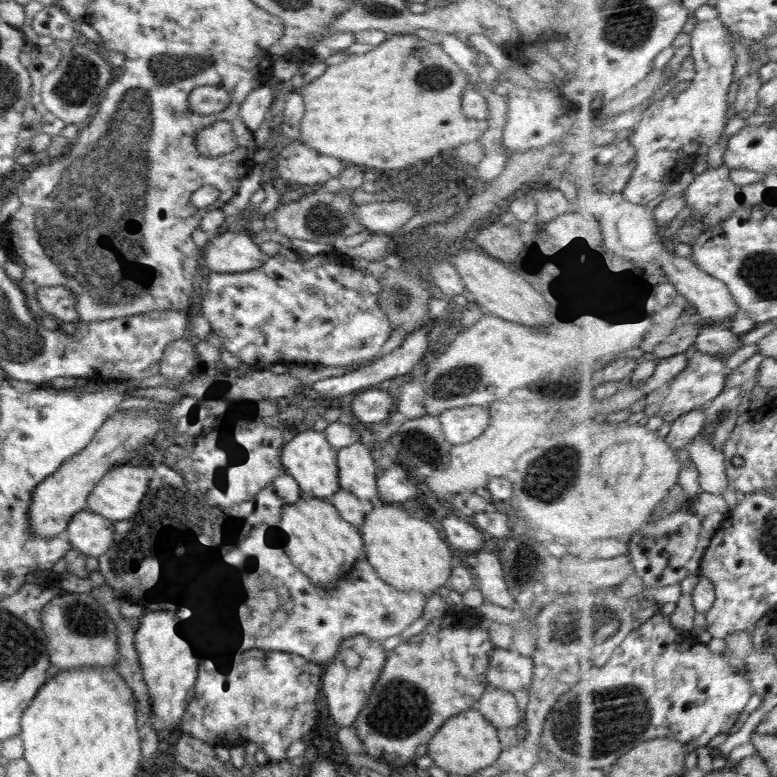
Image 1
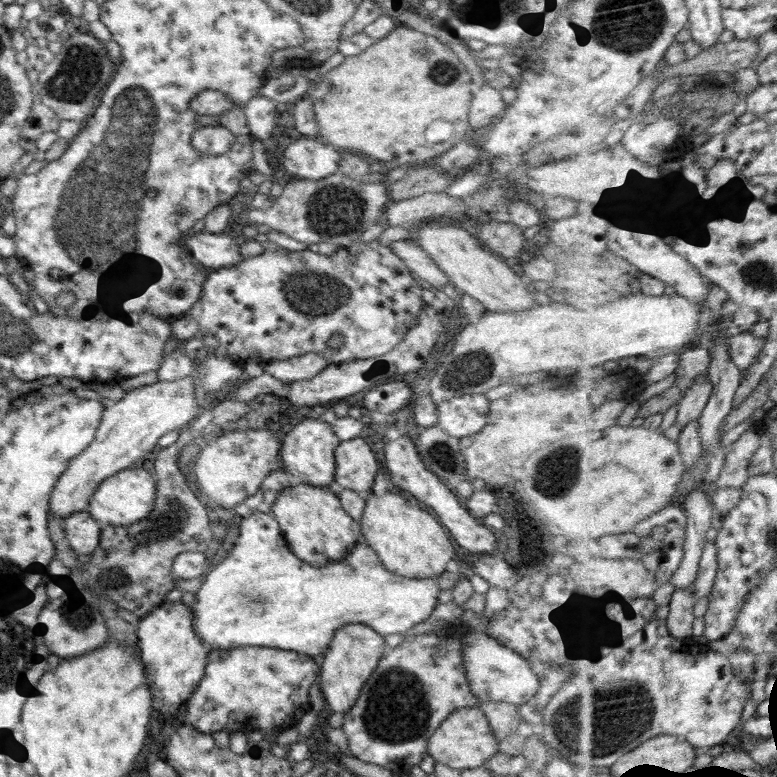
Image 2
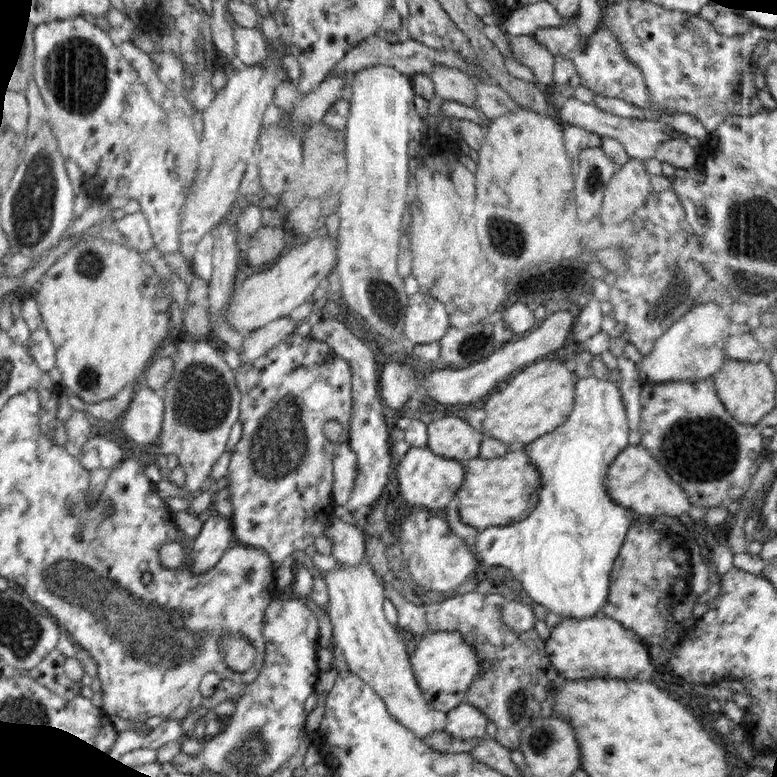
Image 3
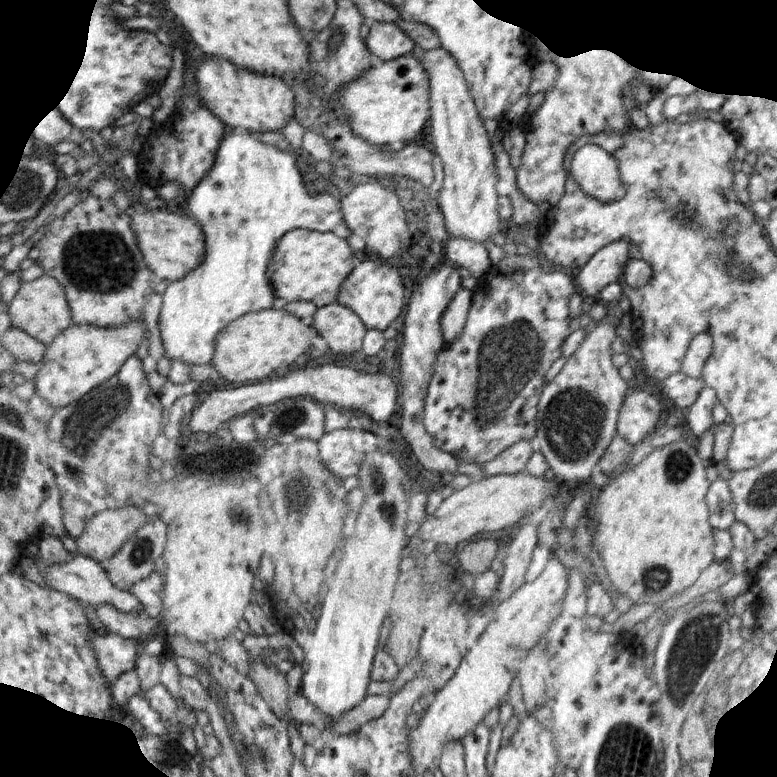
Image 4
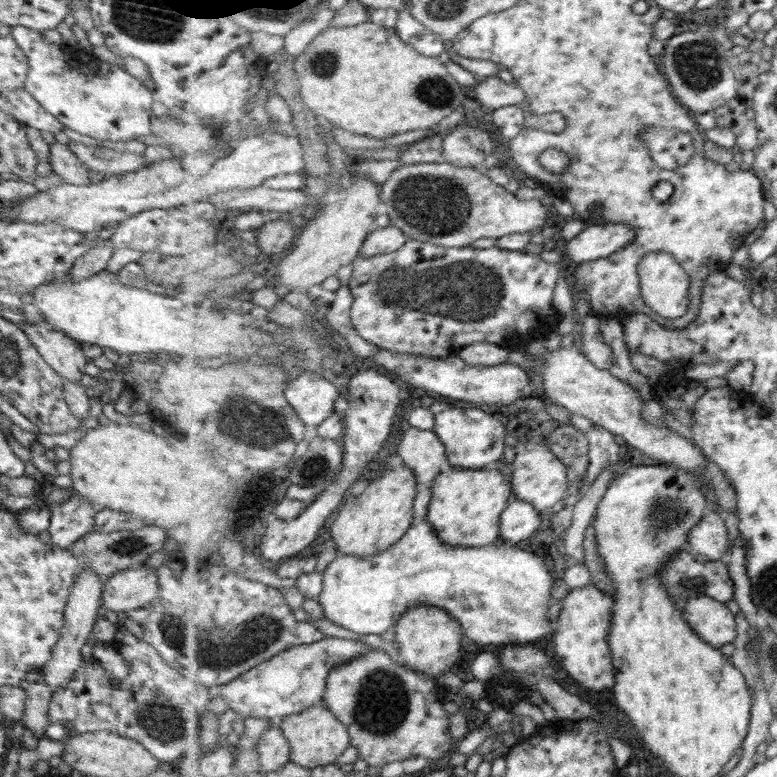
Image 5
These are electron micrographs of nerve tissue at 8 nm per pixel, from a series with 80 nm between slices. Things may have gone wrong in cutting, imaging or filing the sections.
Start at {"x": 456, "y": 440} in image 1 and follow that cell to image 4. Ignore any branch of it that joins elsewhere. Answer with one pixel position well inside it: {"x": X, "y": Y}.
{"x": 341, "y": 451}

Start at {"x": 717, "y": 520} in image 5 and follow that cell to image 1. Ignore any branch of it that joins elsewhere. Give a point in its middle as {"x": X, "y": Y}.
{"x": 89, "y": 533}

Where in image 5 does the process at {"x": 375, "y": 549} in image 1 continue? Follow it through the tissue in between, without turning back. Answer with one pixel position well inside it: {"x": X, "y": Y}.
{"x": 371, "y": 523}

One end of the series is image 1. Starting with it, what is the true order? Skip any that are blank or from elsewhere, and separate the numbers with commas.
1, 2, 3, 4, 5

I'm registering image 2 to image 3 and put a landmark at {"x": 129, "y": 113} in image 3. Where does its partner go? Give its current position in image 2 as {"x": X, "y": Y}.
{"x": 603, "y": 77}

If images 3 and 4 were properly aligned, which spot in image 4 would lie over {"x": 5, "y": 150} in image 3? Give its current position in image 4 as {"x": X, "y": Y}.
{"x": 711, "y": 705}

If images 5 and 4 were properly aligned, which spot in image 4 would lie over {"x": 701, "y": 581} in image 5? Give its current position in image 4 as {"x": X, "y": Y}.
{"x": 345, "y": 23}

